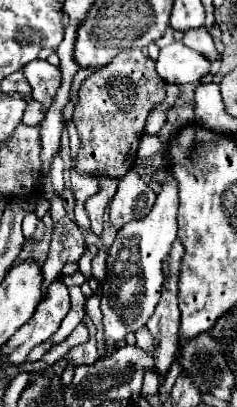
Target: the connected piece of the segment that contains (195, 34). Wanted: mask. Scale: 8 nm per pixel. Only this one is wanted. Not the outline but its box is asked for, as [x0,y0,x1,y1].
[182,28,218,62]

